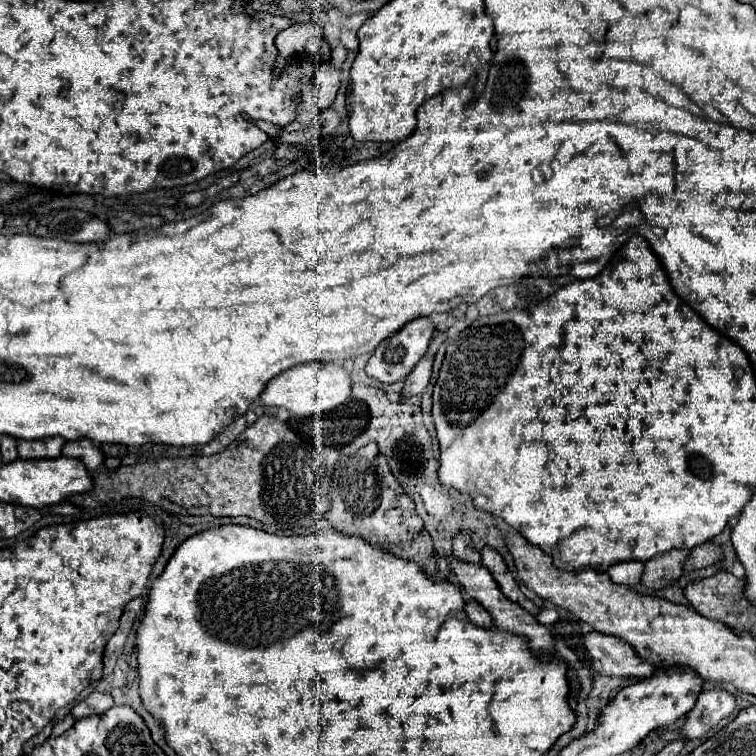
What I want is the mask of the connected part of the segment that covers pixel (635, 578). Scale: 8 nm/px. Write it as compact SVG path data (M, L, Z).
M627 560L627 562L613 564L613 566L607 568L607 574L617 584L637 586L641 582L641 576L643 576L643 562L639 562L639 560Z

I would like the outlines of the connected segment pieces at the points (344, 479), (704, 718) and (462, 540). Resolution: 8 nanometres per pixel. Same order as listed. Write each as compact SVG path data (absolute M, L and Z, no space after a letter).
M375 442L359 448L353 456L339 458L331 478L331 508L325 518L333 528L345 534L357 534L371 544L407 544L423 528L423 520L417 516L411 496L393 478L385 456Z
M723 688L703 690L697 698L695 708L687 714L685 724L681 726L683 740L695 740L713 730L721 720L729 718L735 710L735 698Z
M465 532L455 534L455 538L453 538L453 554L459 560L467 560L467 562L473 562L473 564L479 564L481 562L479 550L473 546L471 538Z

